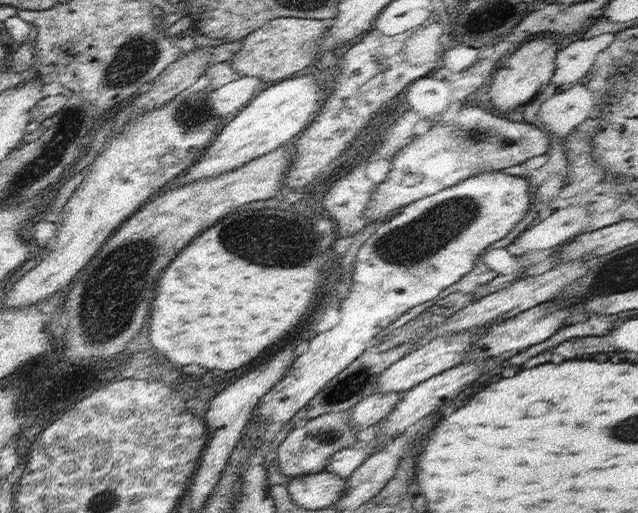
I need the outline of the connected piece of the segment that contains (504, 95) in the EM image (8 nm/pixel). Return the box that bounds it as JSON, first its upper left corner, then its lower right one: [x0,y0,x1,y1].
[488,33,558,111]

